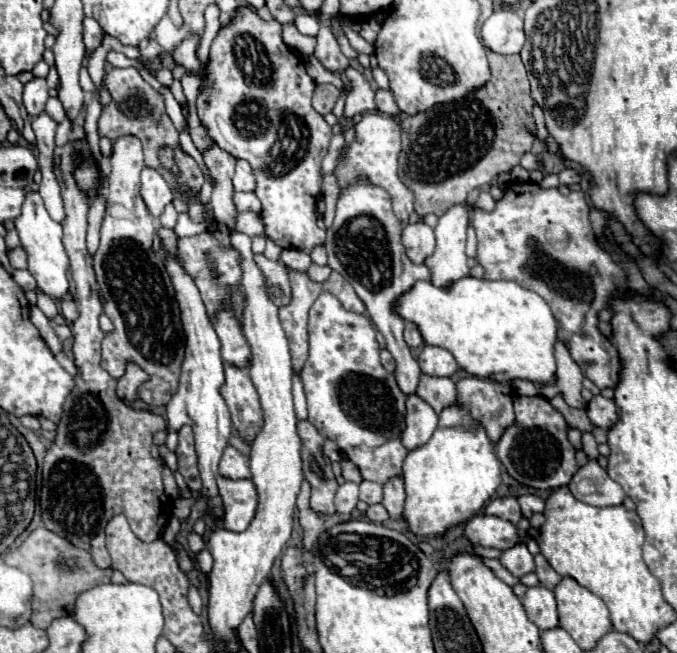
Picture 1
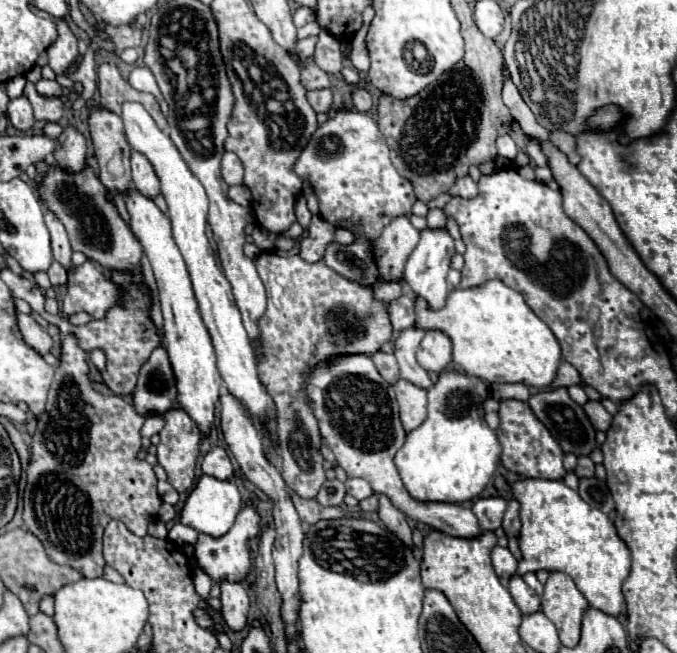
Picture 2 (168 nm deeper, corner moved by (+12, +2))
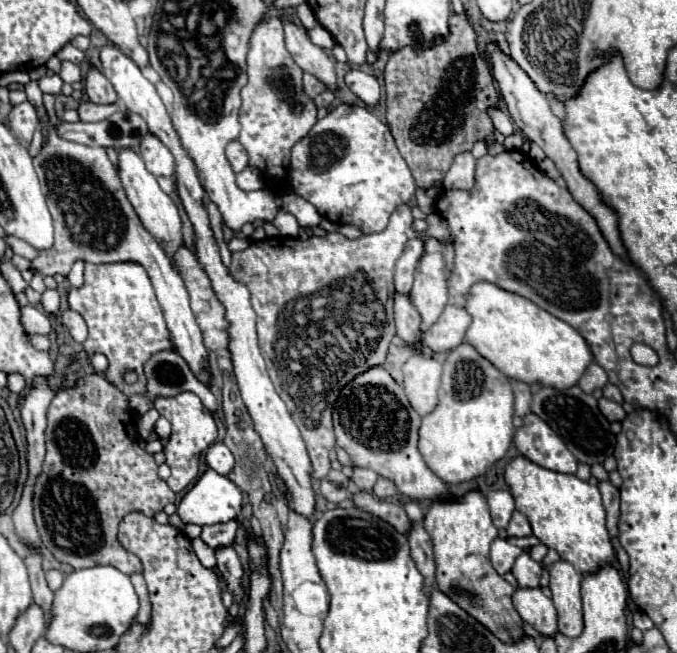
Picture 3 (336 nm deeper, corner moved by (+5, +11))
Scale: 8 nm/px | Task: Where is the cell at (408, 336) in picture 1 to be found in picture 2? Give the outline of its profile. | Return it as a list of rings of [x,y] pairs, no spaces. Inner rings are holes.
[[[402,296],[400,300],[392,302],[392,306],[388,308],[388,314],[390,314],[390,322],[392,322],[392,328],[394,332],[402,332],[402,330],[408,330],[414,326],[414,302],[410,296]]]

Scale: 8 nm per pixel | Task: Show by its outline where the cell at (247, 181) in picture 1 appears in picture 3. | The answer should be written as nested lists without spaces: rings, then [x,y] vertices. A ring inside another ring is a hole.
[[[231,141],[227,145],[227,149],[225,149],[225,155],[227,155],[227,159],[229,159],[229,163],[231,163],[231,167],[233,167],[235,173],[243,171],[249,165],[247,153],[245,153],[245,149],[243,149],[243,145],[239,141]]]

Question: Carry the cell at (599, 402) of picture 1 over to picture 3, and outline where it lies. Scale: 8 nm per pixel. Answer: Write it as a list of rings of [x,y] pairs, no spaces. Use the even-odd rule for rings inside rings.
[[[601,397],[601,399],[599,399],[599,409],[601,409],[601,413],[603,413],[609,421],[623,421],[623,419],[625,419],[623,407],[621,407],[619,403],[611,401],[611,399]]]

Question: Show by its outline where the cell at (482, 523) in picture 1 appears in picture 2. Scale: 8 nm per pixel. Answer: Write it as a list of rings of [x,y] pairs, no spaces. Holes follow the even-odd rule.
[[[340,354],[326,358],[324,362],[304,370],[304,384],[306,400],[318,420],[322,442],[334,452],[338,464],[350,478],[368,480],[376,494],[386,494],[408,518],[428,524],[448,536],[478,538],[484,534],[470,508],[444,502],[416,502],[406,492],[392,462],[396,450],[406,438],[398,418],[394,388],[380,376],[368,354]]]

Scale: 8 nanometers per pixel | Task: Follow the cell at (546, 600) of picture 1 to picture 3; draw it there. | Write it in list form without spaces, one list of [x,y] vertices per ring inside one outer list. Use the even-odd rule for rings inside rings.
[[[523,549],[523,553],[517,557],[511,573],[517,577],[519,587],[539,587],[539,577],[543,573],[541,563],[531,559],[529,549]]]

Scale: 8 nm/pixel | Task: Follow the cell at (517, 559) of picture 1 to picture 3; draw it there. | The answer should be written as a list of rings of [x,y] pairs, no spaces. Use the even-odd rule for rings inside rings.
[[[495,539],[491,543],[491,565],[499,575],[505,575],[507,571],[511,571],[515,559],[519,557],[519,553],[523,553],[523,549],[511,545],[505,539]]]

